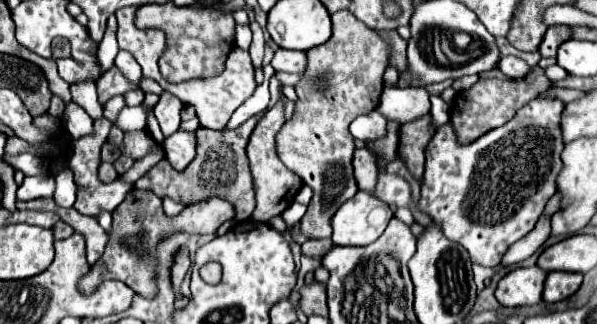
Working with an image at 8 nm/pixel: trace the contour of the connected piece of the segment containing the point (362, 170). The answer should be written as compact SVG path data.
M363 147L363 149L355 149L353 155L353 167L355 167L355 179L361 191L373 193L375 185L377 185L377 177L381 173L379 167L379 157L375 155L375 151L371 147Z

